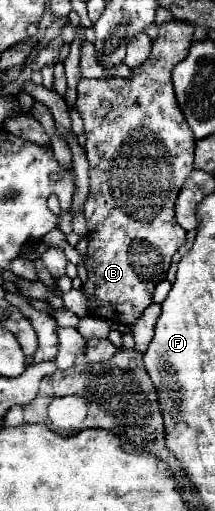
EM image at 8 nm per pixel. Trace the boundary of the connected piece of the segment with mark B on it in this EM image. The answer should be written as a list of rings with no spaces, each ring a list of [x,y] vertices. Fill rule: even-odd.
[[[169,21],[165,25],[159,27],[159,37],[153,43],[151,55],[149,59],[131,71],[129,77],[125,79],[79,79],[77,83],[77,111],[85,123],[85,153],[89,159],[89,195],[87,201],[83,205],[85,211],[85,221],[87,221],[87,239],[89,239],[89,247],[87,247],[87,259],[85,259],[85,267],[87,267],[87,281],[83,285],[83,293],[87,297],[87,309],[91,317],[103,317],[109,319],[113,323],[119,325],[133,325],[141,313],[153,303],[153,291],[157,287],[157,283],[161,283],[167,277],[167,269],[171,265],[171,257],[181,249],[181,245],[185,243],[185,229],[181,229],[181,225],[177,225],[175,221],[175,201],[177,201],[177,193],[181,191],[181,185],[185,183],[185,179],[189,177],[189,173],[195,169],[193,167],[193,149],[195,149],[195,137],[193,131],[189,129],[179,105],[177,105],[177,97],[173,93],[173,79],[171,79],[171,71],[173,67],[183,61],[189,53],[189,47],[193,43],[193,33],[195,27],[189,25],[187,21]],[[105,305],[109,305],[113,311],[99,311],[101,307],[105,309]]]

